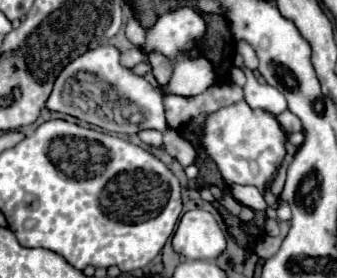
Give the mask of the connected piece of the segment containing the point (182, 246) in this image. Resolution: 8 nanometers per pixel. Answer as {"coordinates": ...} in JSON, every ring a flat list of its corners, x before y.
{"coordinates":[[203,209,189,211,179,219,171,243,185,259,217,259,227,245,217,221]]}

